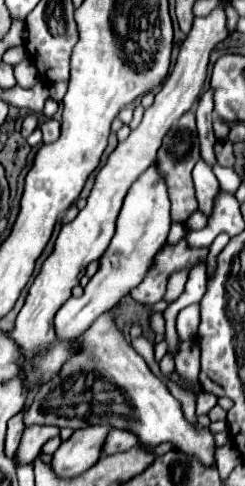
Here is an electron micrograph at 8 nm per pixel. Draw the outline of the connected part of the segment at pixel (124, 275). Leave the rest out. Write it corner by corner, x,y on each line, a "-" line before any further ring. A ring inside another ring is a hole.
154,163
132,183
124,199
124,205
120,209
118,221
116,221
116,233
100,259
100,269
84,287
84,295
70,297
58,309
54,317
58,339
74,339
82,335
92,325
94,319
98,319
104,311
114,307
122,295
130,293
130,289
134,289
142,281
142,275
152,265
154,255
166,243
170,223
172,219
170,219
170,201
168,201
166,181
162,181
158,165

